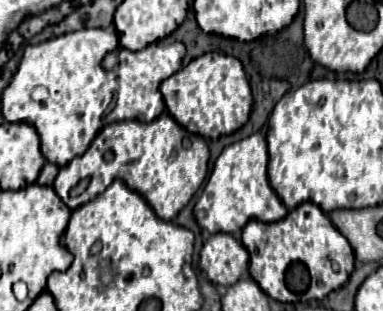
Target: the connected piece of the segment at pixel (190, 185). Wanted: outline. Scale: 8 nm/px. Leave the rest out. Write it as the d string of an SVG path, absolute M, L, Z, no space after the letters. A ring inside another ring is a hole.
M162 113L150 123L118 121L106 125L84 155L74 157L68 165L60 167L52 187L66 207L74 211L100 195L112 181L120 179L130 189L138 191L160 219L172 221L206 179L208 159L206 141L200 135L188 133L168 113Z

